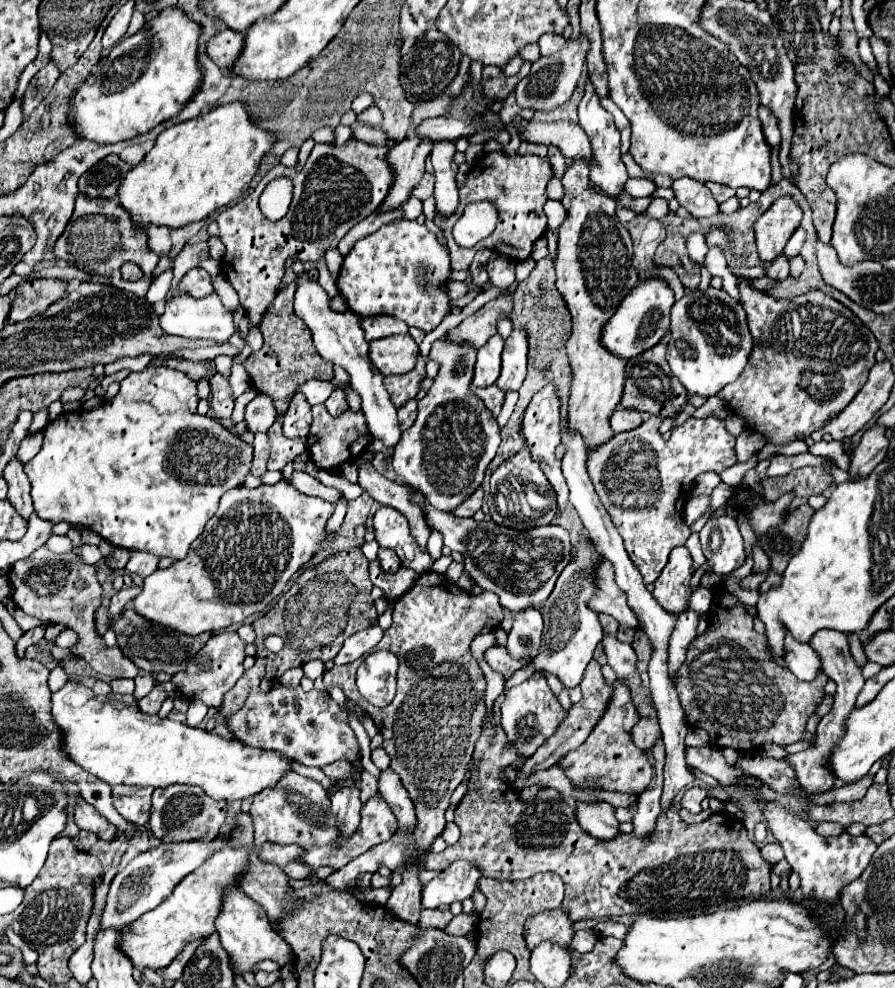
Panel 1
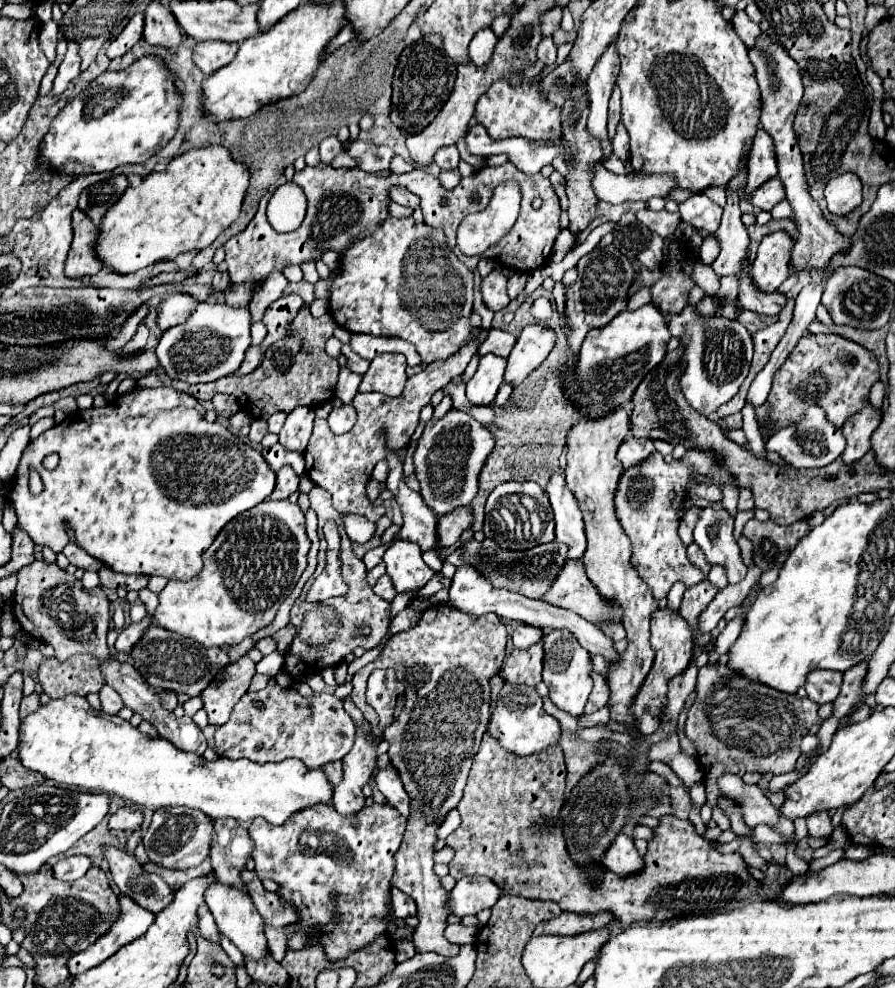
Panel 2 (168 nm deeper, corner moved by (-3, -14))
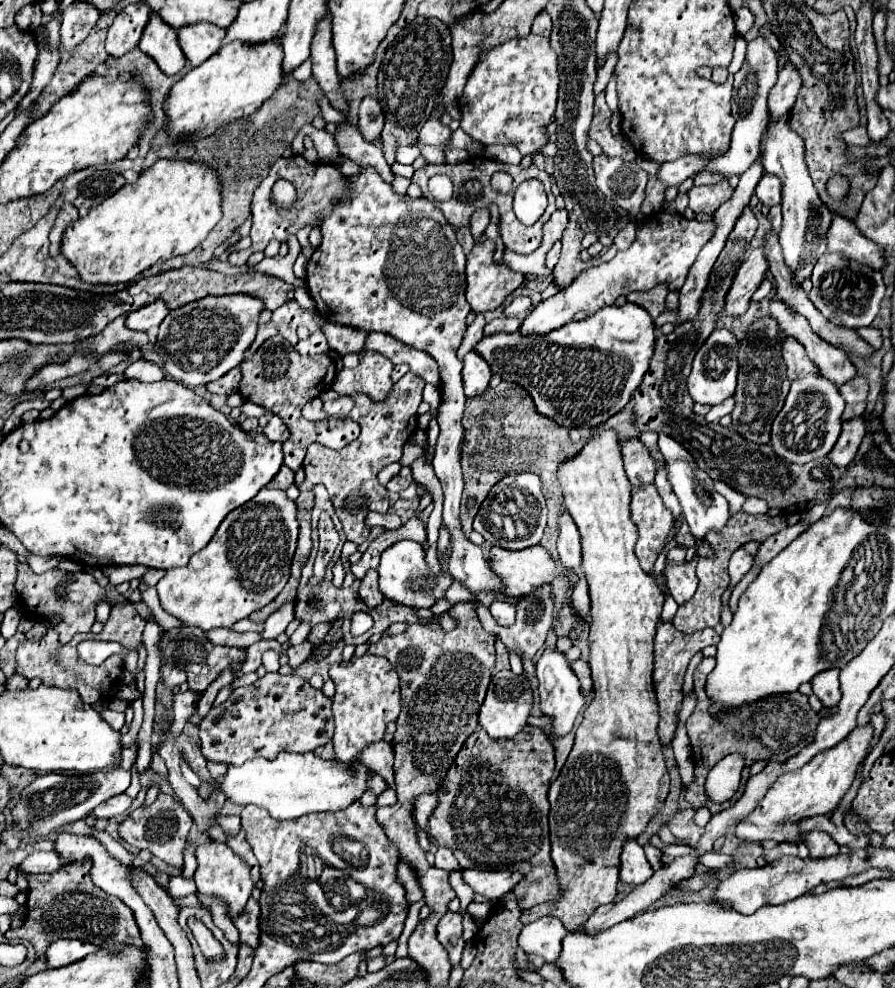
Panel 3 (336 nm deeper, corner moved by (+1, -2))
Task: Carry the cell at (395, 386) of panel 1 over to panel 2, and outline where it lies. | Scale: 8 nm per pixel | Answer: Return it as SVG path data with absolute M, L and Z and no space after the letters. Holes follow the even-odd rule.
M471 338L461 350L451 354L449 358L439 358L431 364L427 364L419 374L413 374L407 380L407 386L401 396L389 398L385 394L371 394L371 392L361 392L355 396L355 410L357 410L357 422L355 426L341 434L335 436L330 430L326 419L315 419L313 434L309 440L309 446L305 448L305 474L317 484L319 488L327 490L333 496L333 508L339 512L351 512L351 514L361 514L371 522L377 522L383 514L385 508L375 506L373 502L367 500L365 504L365 486L371 478L371 472L379 460L385 458L385 446L379 440L379 432L387 432L387 446L391 448L403 448L407 446L411 434L415 432L419 424L419 412L425 404L429 404L431 396L451 382L455 376L461 376L463 370L467 368L469 360L479 352L479 340Z

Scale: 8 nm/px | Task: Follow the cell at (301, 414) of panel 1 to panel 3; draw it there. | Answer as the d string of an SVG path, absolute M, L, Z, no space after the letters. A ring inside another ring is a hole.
M271 416L269 424L263 428L263 434L269 438L269 440L277 440L277 442L285 442L289 438L289 430L285 428L285 424L281 422L281 418L277 416Z

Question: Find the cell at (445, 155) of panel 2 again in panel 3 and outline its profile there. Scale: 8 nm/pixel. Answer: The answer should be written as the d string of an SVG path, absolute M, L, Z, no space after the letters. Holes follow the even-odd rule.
M431 118L431 120L425 122L425 126L423 126L423 130L421 130L419 144L421 144L421 146L431 144L431 146L443 148L443 144L449 140L449 136L451 136L449 126L445 126L439 118Z

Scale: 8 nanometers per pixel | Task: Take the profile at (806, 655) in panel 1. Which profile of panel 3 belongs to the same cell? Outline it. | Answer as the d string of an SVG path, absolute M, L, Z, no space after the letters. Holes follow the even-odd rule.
M827 670L825 674L819 674L813 678L813 694L823 702L825 708L833 708L841 700L841 690L839 690L839 670Z

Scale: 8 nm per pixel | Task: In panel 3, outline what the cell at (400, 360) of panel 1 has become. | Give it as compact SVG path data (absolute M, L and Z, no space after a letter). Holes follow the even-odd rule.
M367 350L357 368L353 370L343 368L337 374L331 388L341 396L367 394L373 402L381 402L393 386L391 370L393 370L393 364L385 356L381 356L379 352Z

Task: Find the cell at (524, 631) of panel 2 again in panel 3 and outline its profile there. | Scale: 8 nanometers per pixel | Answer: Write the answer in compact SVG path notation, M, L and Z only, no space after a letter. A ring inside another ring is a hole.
M501 596L501 598L495 598L495 600L491 602L489 612L491 612L493 618L497 620L497 624L501 624L501 626L513 624L513 618L515 618L515 606L513 606L513 602L505 600L503 596Z

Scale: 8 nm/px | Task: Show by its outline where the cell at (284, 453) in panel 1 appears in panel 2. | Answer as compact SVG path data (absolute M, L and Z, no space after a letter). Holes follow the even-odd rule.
M283 466L277 472L277 482L275 482L275 490L273 490L271 498L273 500L287 498L289 494L297 492L297 488L299 488L299 476L295 474L295 470L291 466Z

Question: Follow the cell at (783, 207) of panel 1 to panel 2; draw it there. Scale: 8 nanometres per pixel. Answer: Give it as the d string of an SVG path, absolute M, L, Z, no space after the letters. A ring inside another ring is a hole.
M779 230L767 234L759 248L757 248L757 258L751 266L751 278L761 286L761 290L775 290L779 284L789 276L789 260L791 260L791 250L795 246L795 240Z

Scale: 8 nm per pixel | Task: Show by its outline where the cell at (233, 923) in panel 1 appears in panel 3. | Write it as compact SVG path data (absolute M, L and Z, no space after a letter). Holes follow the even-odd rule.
M207 842L203 846L197 848L197 872L195 872L195 884L197 884L197 892L201 894L209 894L209 896L219 896L221 900L227 902L229 906L229 916L237 916L245 902L251 896L253 890L253 882L251 882L251 874L249 874L249 866L223 842Z

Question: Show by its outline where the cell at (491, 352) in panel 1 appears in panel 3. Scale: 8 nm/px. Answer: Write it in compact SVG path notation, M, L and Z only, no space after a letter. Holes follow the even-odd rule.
M469 352L463 358L463 386L465 386L465 396L479 396L485 392L485 388L489 386L491 380L491 372L489 372L489 364L477 354L477 352Z

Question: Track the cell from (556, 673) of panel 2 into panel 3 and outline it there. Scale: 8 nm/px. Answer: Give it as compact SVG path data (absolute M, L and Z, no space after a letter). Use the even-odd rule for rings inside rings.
M549 648L549 650L543 652L543 656L537 662L537 678L539 678L539 706L541 706L541 712L545 716L553 718L553 732L551 732L549 738L561 738L561 736L571 732L573 722L575 722L579 710L585 704L585 698L581 694L577 676L569 668L567 658L559 650Z

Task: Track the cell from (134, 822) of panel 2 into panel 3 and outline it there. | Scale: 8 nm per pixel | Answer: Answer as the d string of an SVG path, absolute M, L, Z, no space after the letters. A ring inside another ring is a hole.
M119 794L119 796L113 796L109 800L105 800L103 804L99 804L93 814L99 816L99 818L113 818L113 816L119 816L119 814L125 814L131 806L131 798L127 794Z

